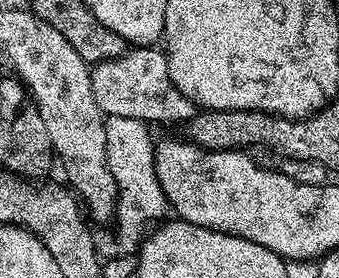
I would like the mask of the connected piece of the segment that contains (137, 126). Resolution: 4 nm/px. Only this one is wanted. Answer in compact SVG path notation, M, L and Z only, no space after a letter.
M128 116L106 118L106 163L118 189L118 204L112 217L114 234L99 237L96 242L103 259L137 255L142 239L146 237L152 224L167 217L168 203L164 188L160 188L160 180L154 171L155 143L150 142L150 130L147 123L132 120Z

